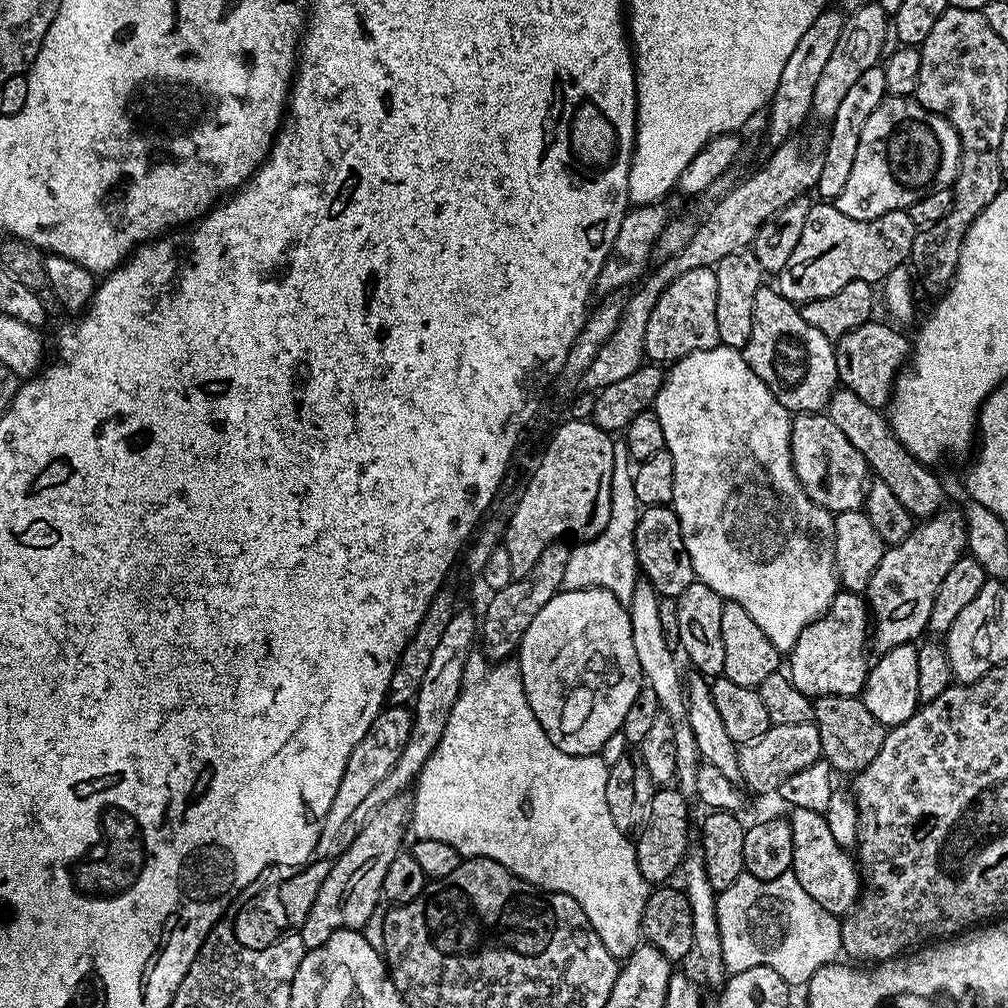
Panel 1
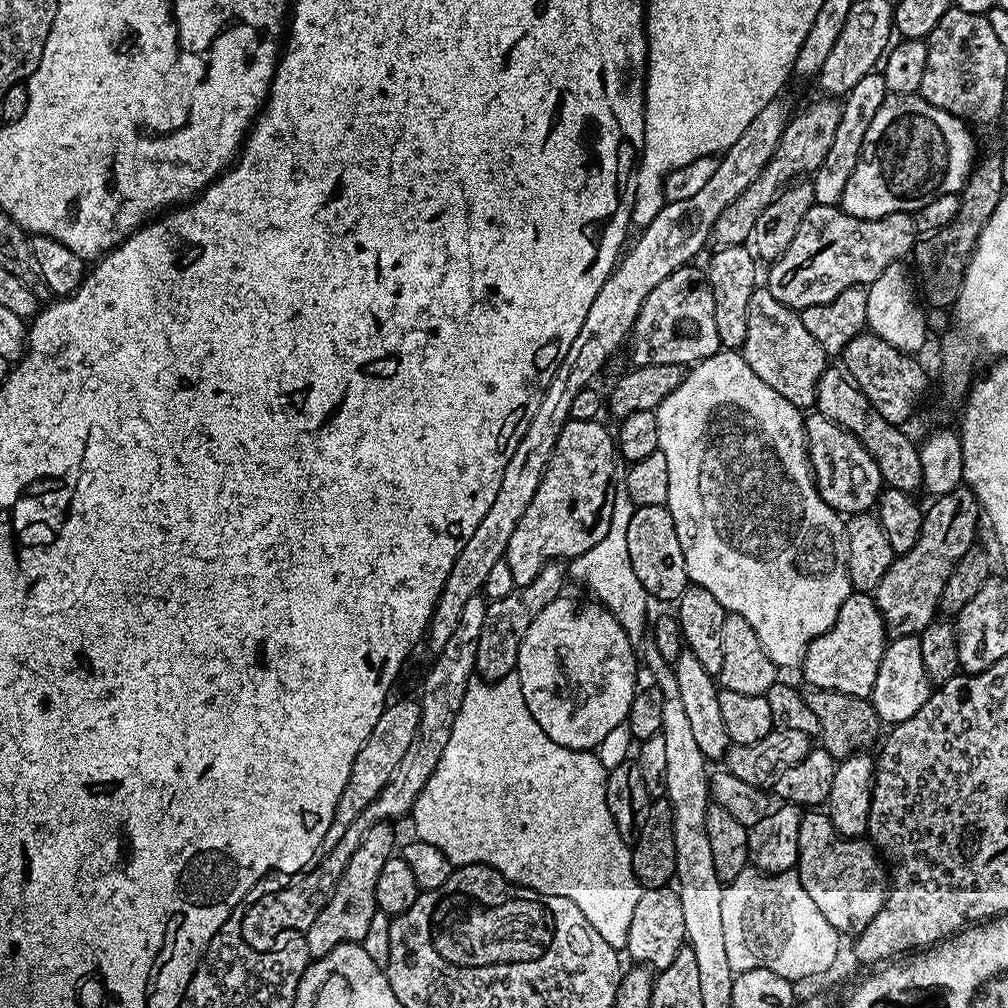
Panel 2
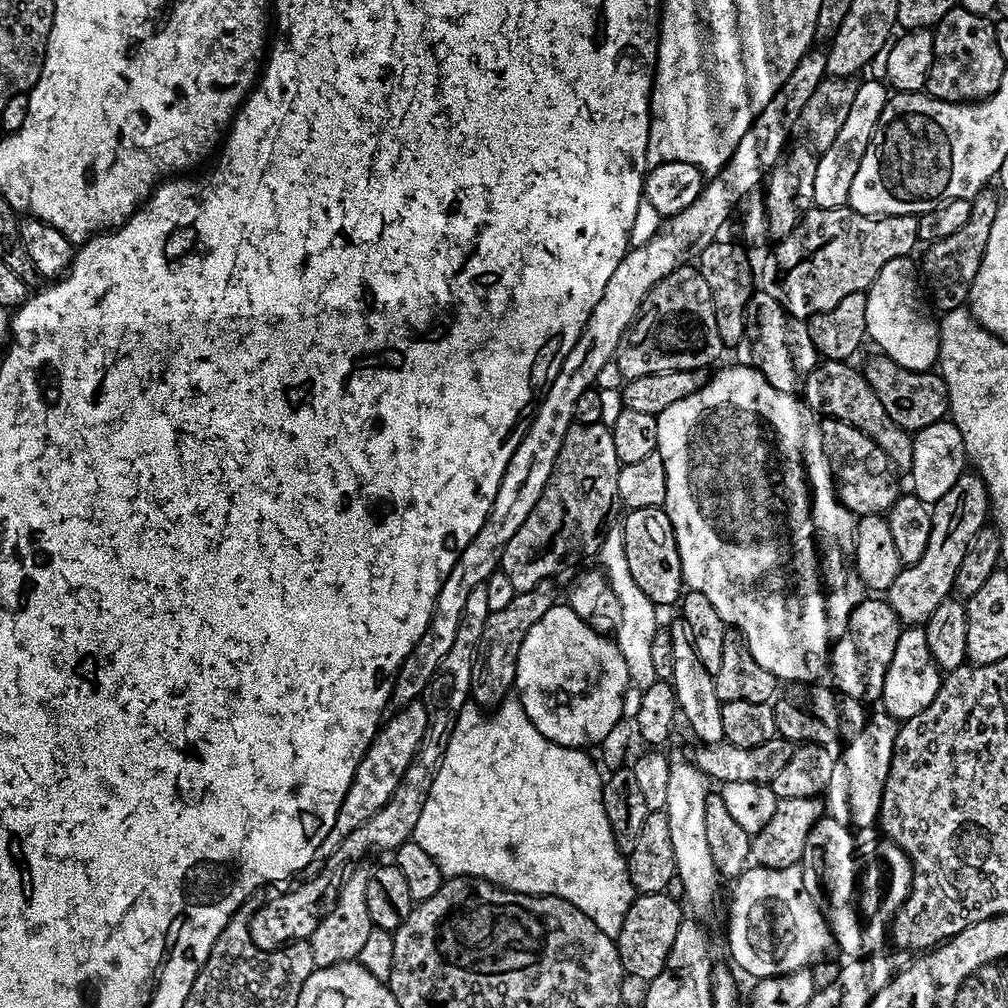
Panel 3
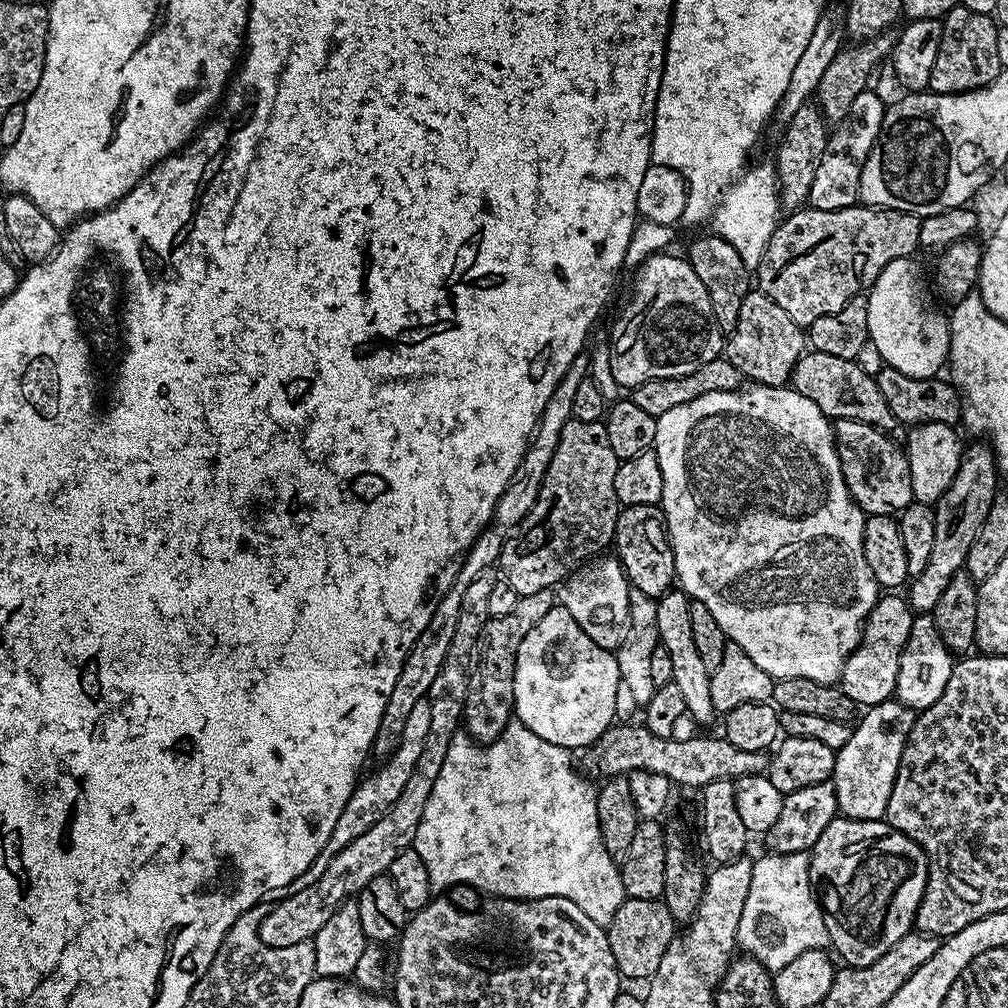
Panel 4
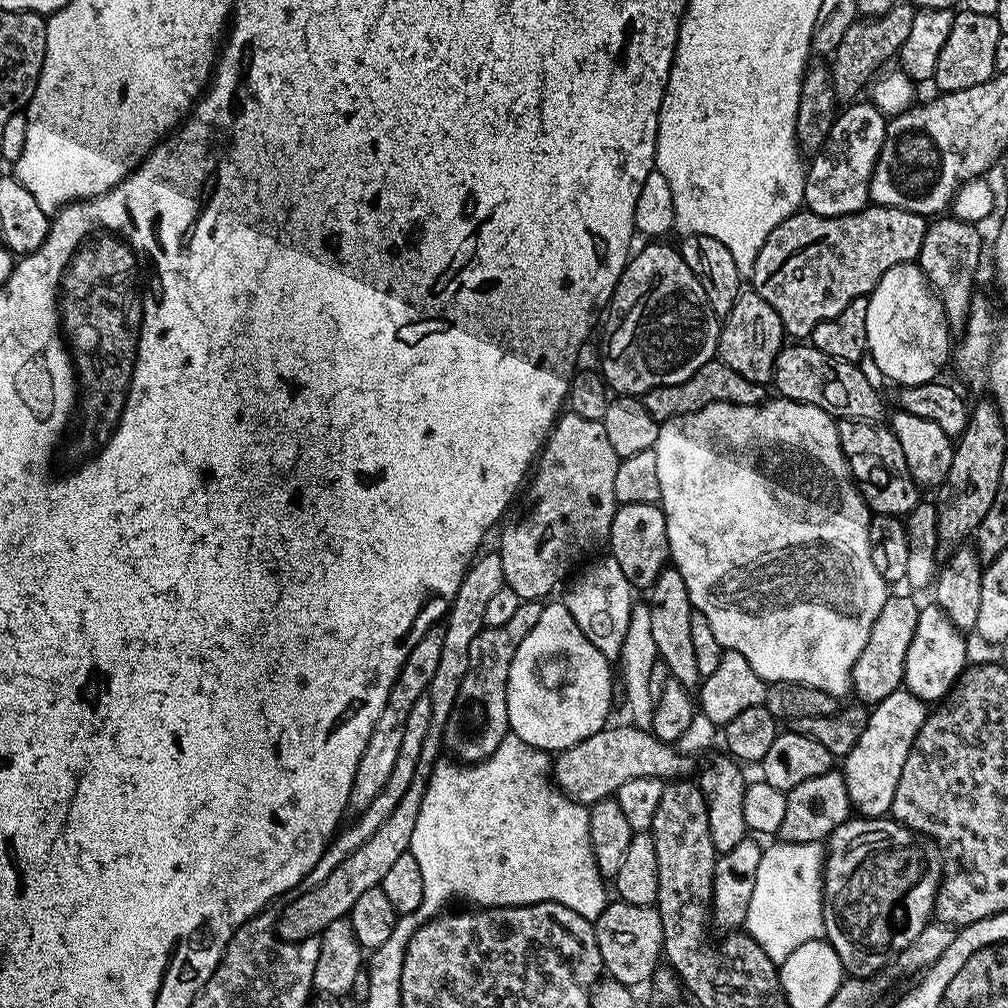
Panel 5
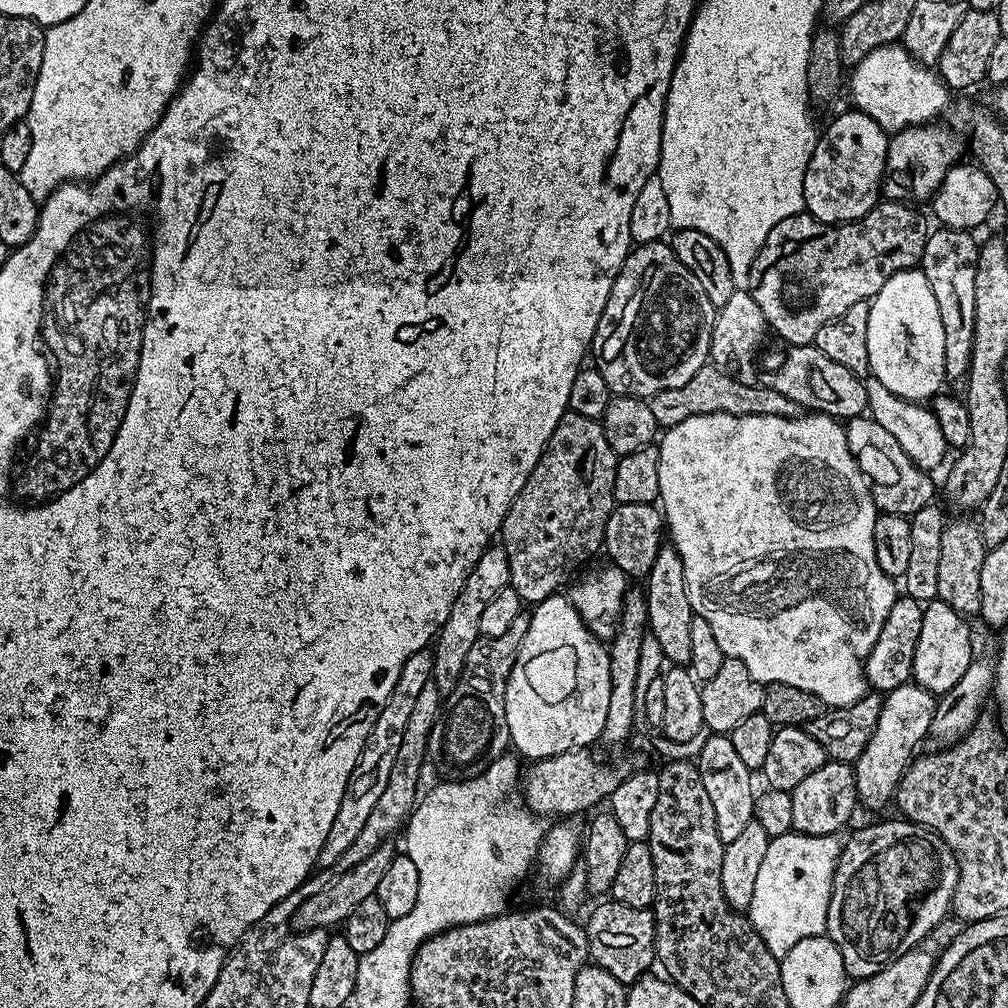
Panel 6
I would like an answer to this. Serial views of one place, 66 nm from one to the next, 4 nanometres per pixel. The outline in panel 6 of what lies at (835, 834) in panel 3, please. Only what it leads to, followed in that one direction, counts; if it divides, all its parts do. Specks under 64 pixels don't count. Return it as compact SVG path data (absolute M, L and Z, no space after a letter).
M903 818L895 819L868 824L858 829L849 840L845 839L832 879L826 935L838 946L845 973L856 980L878 974L902 954L923 945L931 937L934 926L950 915L958 886L960 863L943 838L921 824L913 824Z

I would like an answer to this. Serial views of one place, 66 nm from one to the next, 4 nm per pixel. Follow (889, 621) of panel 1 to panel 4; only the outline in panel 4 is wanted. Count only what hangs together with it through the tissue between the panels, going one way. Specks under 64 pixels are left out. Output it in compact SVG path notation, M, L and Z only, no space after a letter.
M969 443L963 449L961 465L958 466L954 480L934 505L936 525L934 526L934 550L930 550L930 562L926 570L922 570L922 574L911 577L906 588L908 603L920 614L931 613L938 598L942 598L945 590L952 585L953 577L961 573L966 562L966 554L970 550L970 542L974 542L974 534L978 534L982 522L986 522L986 514L990 514L998 491L996 456L987 443L972 443L976 444Z

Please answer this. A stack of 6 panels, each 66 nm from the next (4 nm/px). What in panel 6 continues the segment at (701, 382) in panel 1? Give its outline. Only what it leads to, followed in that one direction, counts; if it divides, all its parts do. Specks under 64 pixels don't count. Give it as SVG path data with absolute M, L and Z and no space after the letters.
M698 414L667 429L659 437L658 447L658 504L662 509L666 532L682 558L682 570L686 570L686 594L690 598L692 611L710 622L710 630L714 630L714 639L718 646L722 646L725 657L742 662L742 666L750 670L750 674L759 684L798 686L798 690L814 694L828 708L849 708L851 704L861 700L869 691L864 666L868 663L868 655L874 650L882 634L882 626L898 599L898 584L882 570L882 566L878 566L878 558L874 558L874 522L878 509L868 479L862 474L854 454L850 454L844 424L839 419L823 414Z

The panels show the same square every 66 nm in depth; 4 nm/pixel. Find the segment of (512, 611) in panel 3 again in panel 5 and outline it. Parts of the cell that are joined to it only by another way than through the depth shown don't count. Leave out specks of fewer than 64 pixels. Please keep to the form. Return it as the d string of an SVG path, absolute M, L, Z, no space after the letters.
M526 600L514 610L514 618L506 622L506 626L485 627L470 642L468 651L468 669L460 683L460 693L444 724L443 747L453 752L457 761L465 764L477 764L485 760L509 735L508 727L508 675L510 662L514 662L514 654L518 646L522 646L522 638L534 630L538 618L542 614L544 604L538 600Z

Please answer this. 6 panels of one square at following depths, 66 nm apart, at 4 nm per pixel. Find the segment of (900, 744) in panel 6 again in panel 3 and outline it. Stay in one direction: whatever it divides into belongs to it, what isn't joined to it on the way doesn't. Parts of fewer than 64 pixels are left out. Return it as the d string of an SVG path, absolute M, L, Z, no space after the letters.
M883 710L873 711L867 726L847 741L844 749L839 749L834 762L834 774L830 786L824 791L822 803L827 815L834 817L842 826L859 830L873 827L880 819L882 790L892 769L894 742L900 733L900 724Z

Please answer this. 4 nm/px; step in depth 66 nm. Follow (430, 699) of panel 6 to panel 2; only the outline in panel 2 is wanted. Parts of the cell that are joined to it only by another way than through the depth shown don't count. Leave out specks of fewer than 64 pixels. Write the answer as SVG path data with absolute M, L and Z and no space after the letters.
M419 699L396 700L385 707L384 712L374 722L374 730L370 730L370 738L358 750L358 758L350 766L350 778L346 778L346 790L342 790L342 798L338 798L338 806L334 810L334 818L330 822L330 830L326 830L326 838L322 838L320 852L325 853L334 850L334 846L350 830L350 822L370 806L378 798L382 786L390 782L390 774L394 774L398 767L398 761L406 755L406 749L410 747L410 742L414 742L414 734L418 730L420 721L420 702Z

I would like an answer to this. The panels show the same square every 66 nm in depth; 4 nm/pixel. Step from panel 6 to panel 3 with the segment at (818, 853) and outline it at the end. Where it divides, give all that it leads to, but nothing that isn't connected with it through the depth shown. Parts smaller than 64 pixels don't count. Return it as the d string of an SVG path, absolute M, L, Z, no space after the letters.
M800 864L785 868L748 866L735 877L734 884L736 889L732 892L732 909L728 912L728 952L732 955L731 963L741 973L749 972L752 978L785 976L788 972L812 966L815 960L827 954L828 947L833 947L832 932L814 898L810 898L806 890L804 869Z

